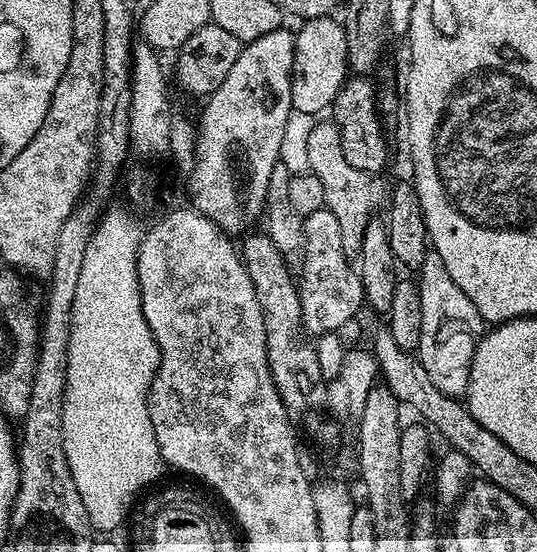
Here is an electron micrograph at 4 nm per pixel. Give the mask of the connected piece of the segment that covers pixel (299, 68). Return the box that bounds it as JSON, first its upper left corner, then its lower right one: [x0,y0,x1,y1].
[291,17,349,116]

